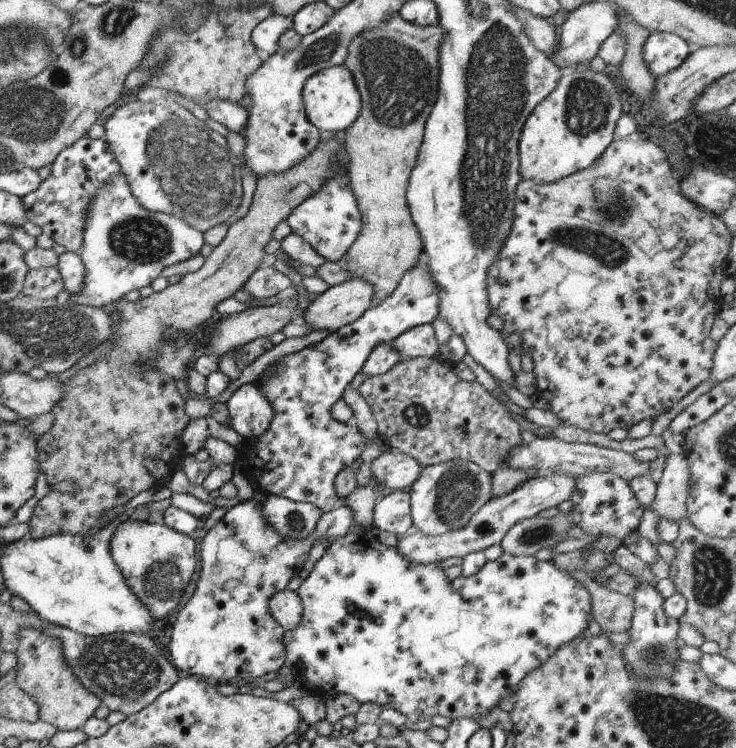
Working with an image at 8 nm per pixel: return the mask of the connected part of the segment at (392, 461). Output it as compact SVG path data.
M400 451L382 452L370 463L373 483L379 488L408 491L424 468Z

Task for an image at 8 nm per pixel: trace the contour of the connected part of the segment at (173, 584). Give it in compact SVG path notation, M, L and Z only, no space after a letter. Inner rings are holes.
M127 520L118 525L109 547L126 584L154 616L164 618L180 605L198 564L194 539L165 524Z

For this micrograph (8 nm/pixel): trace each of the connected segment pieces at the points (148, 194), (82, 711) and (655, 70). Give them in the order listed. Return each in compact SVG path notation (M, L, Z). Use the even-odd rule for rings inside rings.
M166 100L160 103L146 103L142 104L140 101L132 101L118 107L111 117L108 118L107 122L103 126L105 134L103 140L107 142L108 148L113 152L115 159L118 161L120 172L125 174L126 180L128 181L129 187L131 188L134 198L143 206L146 210L152 211L153 213L166 213L167 215L176 215L182 219L185 223L193 226L197 231L202 234L218 224L224 224L230 216L234 215L236 209L240 206L242 200L242 176L241 162L237 157L230 154L226 140L218 135L217 131L213 131L208 128L207 124L199 121L192 115L186 107L178 104L176 101Z
M32 627L21 628L17 633L15 681L36 701L40 719L58 730L79 730L103 702L75 677L63 655L63 644L59 638Z
M651 33L643 46L643 59L655 78L677 69L692 48L677 34Z

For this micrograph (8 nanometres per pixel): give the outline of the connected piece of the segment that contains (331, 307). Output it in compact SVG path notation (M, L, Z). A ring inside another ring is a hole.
M348 278L345 283L334 285L326 292L313 298L301 321L310 326L311 330L329 330L334 332L351 322L357 321L371 307L372 297L373 285L368 281Z

